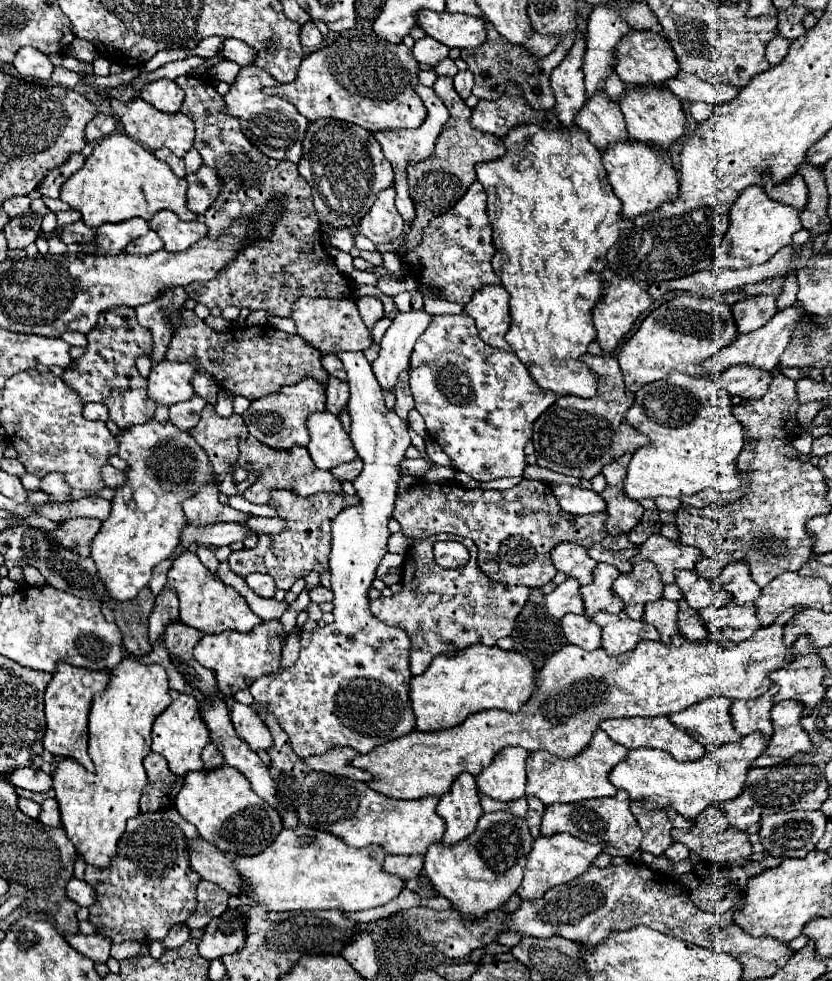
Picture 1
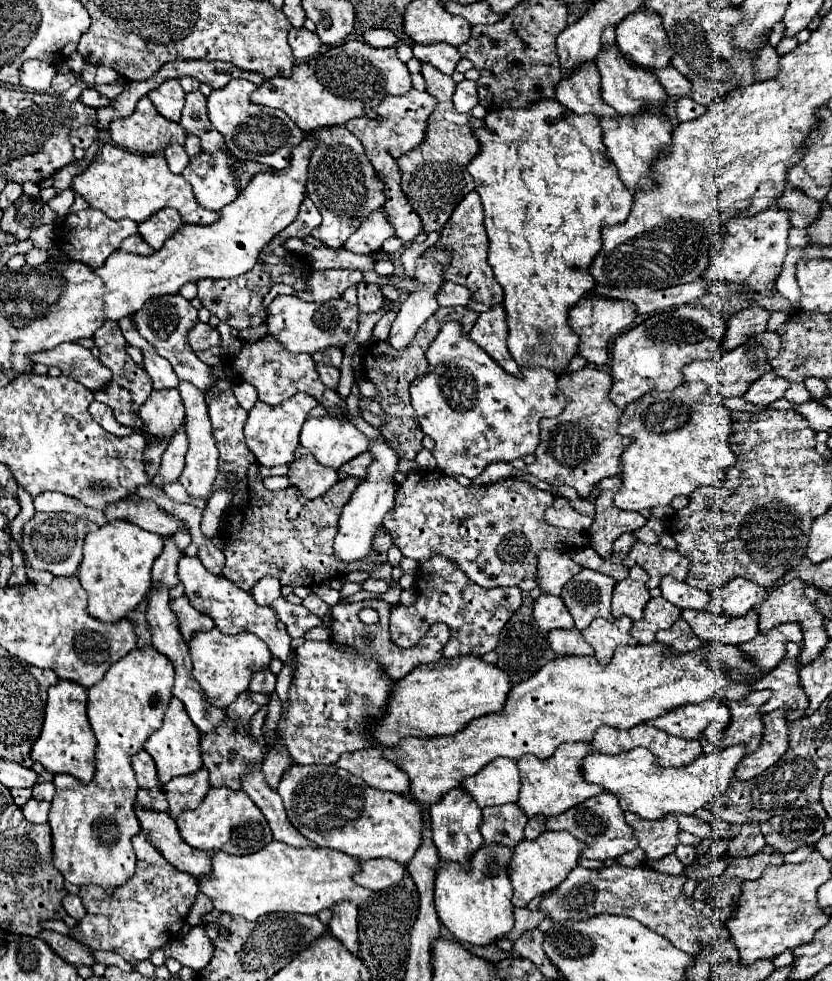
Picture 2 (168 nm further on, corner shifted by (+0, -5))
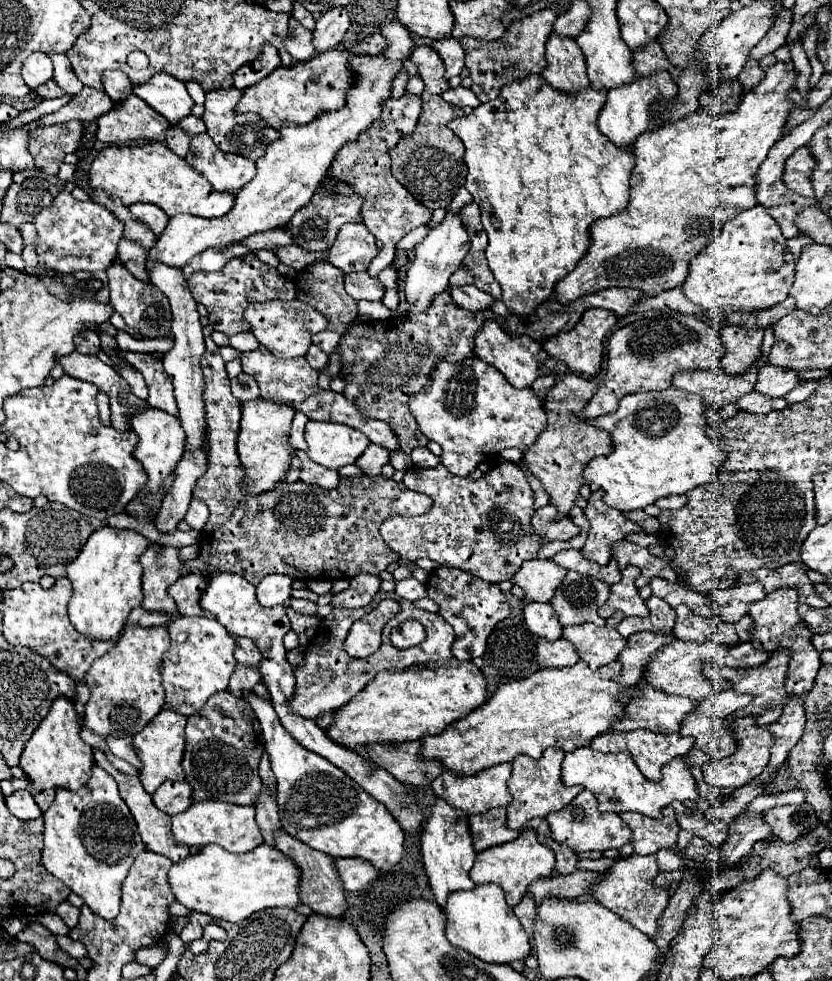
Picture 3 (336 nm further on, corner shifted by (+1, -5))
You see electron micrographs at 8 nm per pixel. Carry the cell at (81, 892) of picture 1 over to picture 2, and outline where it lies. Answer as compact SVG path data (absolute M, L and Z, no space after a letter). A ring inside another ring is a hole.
M69 893L69 895L63 899L63 907L65 907L65 911L67 911L71 917L83 919L85 909L83 909L83 901L81 901L79 895L71 895L71 893Z

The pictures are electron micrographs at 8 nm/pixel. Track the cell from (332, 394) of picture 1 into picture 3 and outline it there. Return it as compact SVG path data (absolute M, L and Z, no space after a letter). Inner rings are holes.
M314 343L310 345L310 349L308 349L308 353L304 357L310 363L310 367L316 369L316 371L322 371L326 367L326 363L328 363L328 355L322 353L322 349L318 349Z

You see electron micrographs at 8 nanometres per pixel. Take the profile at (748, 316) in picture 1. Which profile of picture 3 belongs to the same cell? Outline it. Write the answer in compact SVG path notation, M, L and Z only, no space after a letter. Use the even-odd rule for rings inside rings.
M726 325L722 329L722 341L726 355L722 359L722 369L730 375L746 373L754 361L762 355L762 329L744 329L738 325Z

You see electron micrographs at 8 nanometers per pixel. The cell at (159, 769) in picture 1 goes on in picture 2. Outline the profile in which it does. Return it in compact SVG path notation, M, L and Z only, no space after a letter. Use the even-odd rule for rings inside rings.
M147 751L137 753L133 759L133 769L137 773L137 783L143 789L163 789L163 785L159 785L159 777L157 777L157 769L155 769L155 761L149 757Z

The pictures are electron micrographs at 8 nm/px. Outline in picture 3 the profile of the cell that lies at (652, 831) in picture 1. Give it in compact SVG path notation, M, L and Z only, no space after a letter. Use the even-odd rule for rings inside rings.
M668 805L664 807L662 819L652 819L646 815L638 815L634 811L620 813L624 823L632 829L632 847L634 853L638 855L652 855L660 849L674 849L676 847L676 837L678 837L678 823L676 823L676 813Z

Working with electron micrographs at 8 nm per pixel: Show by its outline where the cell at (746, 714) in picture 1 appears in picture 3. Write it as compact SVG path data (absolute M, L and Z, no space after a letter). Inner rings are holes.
M718 691L718 693L712 693L708 697L704 697L700 703L698 703L698 709L694 709L694 713L690 713L690 717L686 717L686 721L682 721L682 729L678 731L680 735L690 735L694 737L696 741L696 749L704 751L710 759L722 759L730 753L736 751L736 741L734 741L734 735L732 731L728 729L728 723L730 723L730 715L736 711L736 709L742 709L744 705L750 703L750 697L748 695L742 695L742 693L736 693L736 691Z

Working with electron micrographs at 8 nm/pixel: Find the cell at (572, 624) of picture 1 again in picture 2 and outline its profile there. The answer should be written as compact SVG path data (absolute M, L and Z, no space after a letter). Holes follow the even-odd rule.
M555 629L549 631L549 643L555 655L593 655L595 651L583 641L579 629Z

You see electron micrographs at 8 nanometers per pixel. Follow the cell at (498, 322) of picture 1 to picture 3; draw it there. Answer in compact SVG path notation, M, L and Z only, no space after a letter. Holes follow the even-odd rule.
M486 321L482 331L476 335L476 355L482 361L494 365L508 379L508 383L518 389L530 387L534 383L534 379L548 375L548 371L542 369L544 361L548 359L548 353L544 349L540 349L540 343L532 341L528 335L510 337L496 321Z

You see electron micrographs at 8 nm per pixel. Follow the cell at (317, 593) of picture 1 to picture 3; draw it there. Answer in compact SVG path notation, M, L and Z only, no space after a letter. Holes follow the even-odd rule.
M290 599L290 607L296 611L296 613L302 613L302 615L314 615L318 605L312 603L312 601L306 601L306 599Z

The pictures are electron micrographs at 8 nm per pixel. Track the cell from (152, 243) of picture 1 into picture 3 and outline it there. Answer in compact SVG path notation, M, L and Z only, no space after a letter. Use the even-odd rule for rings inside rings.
M122 239L118 245L118 255L124 263L124 267L140 281L148 281L146 277L146 253L140 245L136 245L134 241L126 241Z

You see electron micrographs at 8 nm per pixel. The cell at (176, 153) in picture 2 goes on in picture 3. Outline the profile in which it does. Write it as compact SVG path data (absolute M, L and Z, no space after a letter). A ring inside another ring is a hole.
M172 125L166 131L166 145L170 149L174 149L176 155L186 157L188 147L190 147L190 137L186 137L186 133L182 133L182 129L178 129L178 125Z

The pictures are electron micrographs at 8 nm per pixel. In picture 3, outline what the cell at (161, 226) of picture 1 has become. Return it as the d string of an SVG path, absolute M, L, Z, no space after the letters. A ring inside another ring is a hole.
M138 203L138 205L130 205L130 211L136 219L140 219L144 225L148 225L156 237L162 235L162 231L166 229L166 223L168 223L168 215L156 207L156 205L150 205L150 203Z

